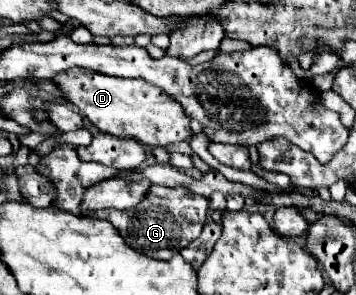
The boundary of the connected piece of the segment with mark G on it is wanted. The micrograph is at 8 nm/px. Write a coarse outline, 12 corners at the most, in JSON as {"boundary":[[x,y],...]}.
{"boundary":[[153,185],[113,223],[139,253],[171,259],[201,235],[209,201]]}

